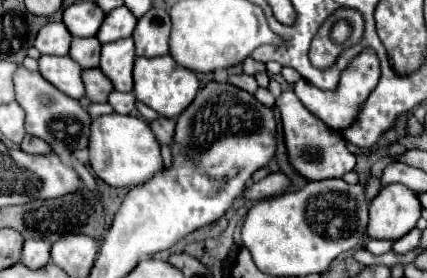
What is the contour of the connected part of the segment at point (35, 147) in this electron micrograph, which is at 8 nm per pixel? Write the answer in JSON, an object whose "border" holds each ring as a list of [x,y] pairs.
{"border":[[[28,134],[24,136],[20,148],[22,148],[24,152],[28,152],[28,154],[48,154],[48,152],[50,152],[50,146],[48,146],[44,140],[34,138],[34,136],[28,136]]]}

